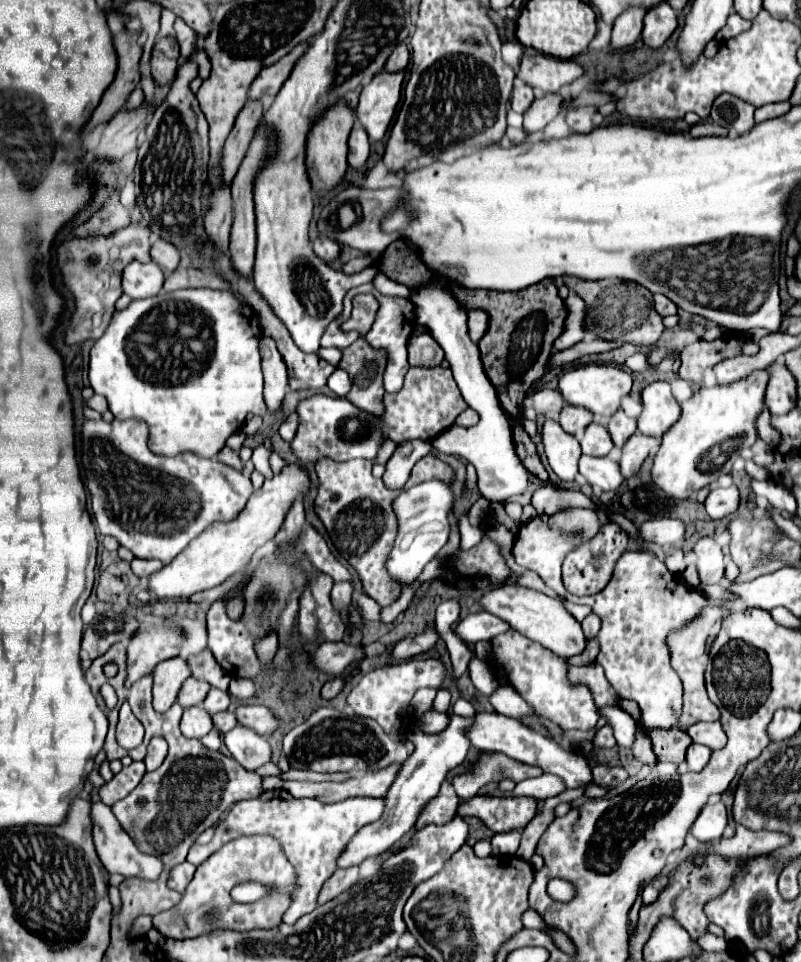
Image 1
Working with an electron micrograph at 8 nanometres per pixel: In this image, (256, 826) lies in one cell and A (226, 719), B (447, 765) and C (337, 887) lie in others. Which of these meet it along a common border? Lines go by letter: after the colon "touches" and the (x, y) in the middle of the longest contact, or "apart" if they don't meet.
A: apart
B: touches (359, 830)
C: touches (322, 886)

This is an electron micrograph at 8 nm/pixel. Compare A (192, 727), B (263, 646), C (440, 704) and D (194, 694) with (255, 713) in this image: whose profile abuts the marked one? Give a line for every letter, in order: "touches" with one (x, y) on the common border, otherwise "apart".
A: apart
B: apart
C: apart
D: apart

